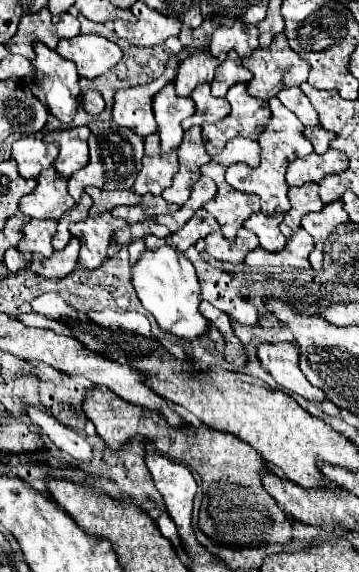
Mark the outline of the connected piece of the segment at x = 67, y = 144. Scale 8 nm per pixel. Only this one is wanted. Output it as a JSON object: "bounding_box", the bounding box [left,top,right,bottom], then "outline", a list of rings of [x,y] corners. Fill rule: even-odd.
{"bounding_box":[50,126,90,178],"outline":[[[78,126],[70,130],[56,130],[50,132],[52,142],[60,146],[60,154],[54,162],[54,168],[58,176],[70,178],[74,172],[78,172],[88,162],[88,138],[90,138],[88,126]]]}

